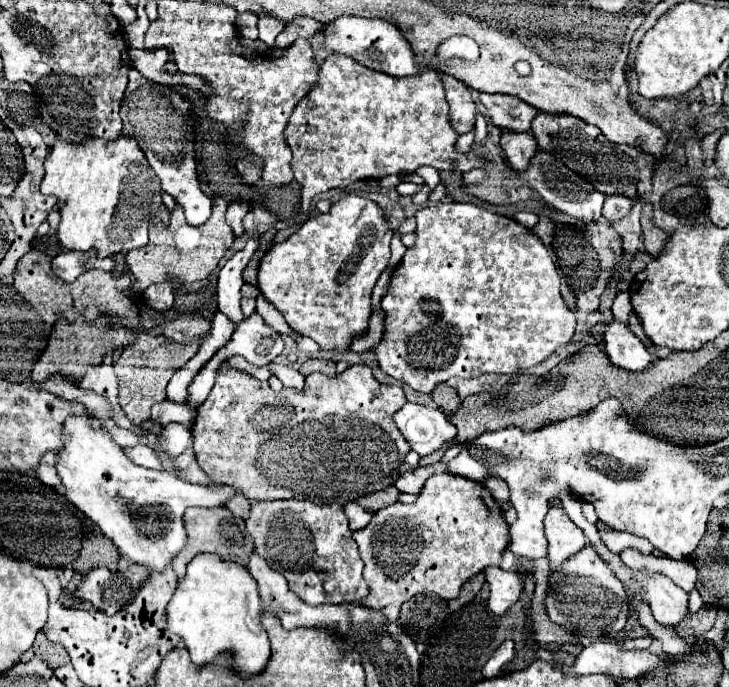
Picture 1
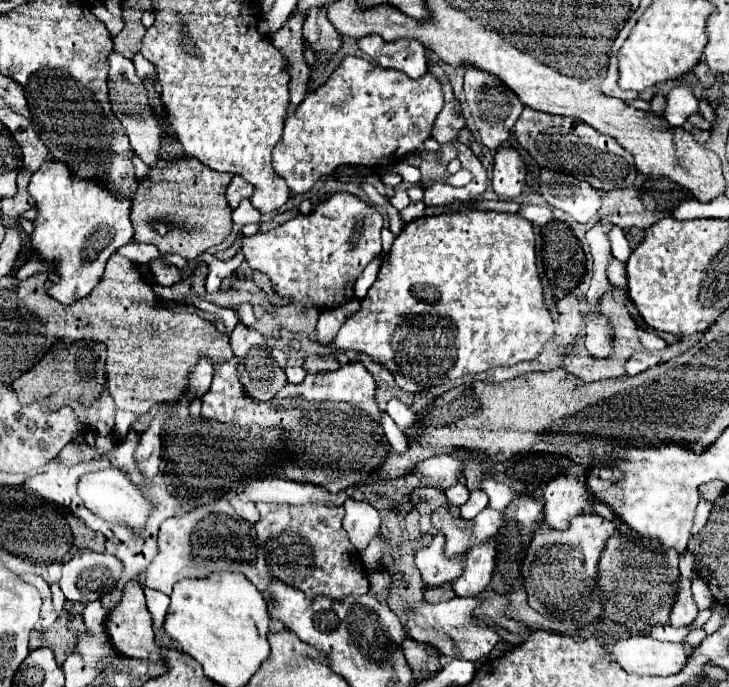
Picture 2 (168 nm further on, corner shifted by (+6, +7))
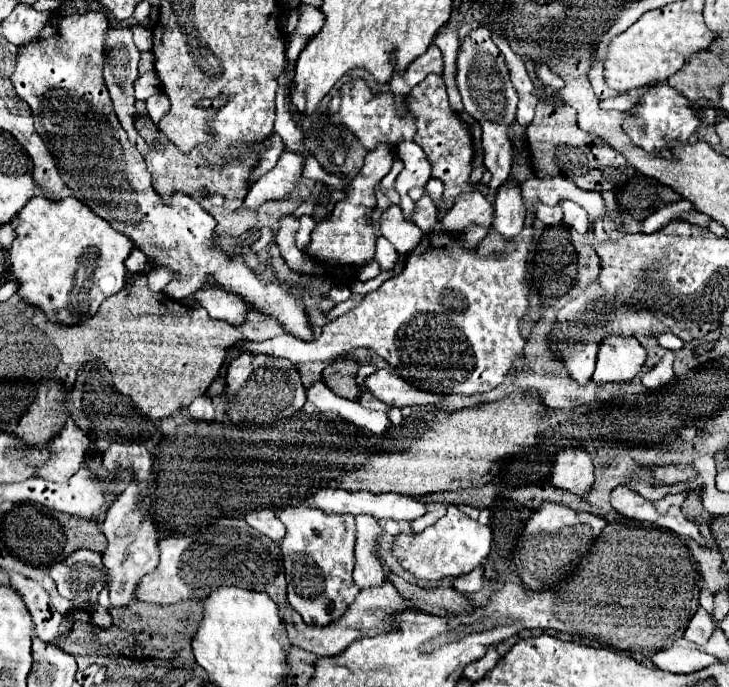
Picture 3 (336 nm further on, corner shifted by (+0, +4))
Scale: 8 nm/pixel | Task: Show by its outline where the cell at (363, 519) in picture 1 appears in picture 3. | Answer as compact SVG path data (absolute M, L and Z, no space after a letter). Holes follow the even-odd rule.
M357 515L357 543L355 543L355 571L353 581L359 589L379 587L385 581L383 563L379 561L381 527L371 515Z

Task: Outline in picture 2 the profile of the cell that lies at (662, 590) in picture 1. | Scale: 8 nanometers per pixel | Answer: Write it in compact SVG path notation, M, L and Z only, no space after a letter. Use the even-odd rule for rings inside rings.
M681 584L677 590L677 598L673 602L673 610L669 614L671 626L689 626L697 616L697 606L691 598L689 584Z

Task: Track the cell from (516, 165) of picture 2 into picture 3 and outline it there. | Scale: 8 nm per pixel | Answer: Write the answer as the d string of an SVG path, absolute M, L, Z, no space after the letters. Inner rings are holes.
M507 181L495 195L495 203L493 203L493 231L499 233L503 239L513 239L521 233L523 223L525 223L525 203L521 197L521 189L519 185Z

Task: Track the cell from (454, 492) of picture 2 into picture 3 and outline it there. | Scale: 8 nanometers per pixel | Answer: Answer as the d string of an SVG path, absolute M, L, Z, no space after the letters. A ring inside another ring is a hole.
M455 505L447 509L447 515L421 533L399 533L393 541L393 557L405 571L421 581L437 581L443 577L459 577L471 573L489 555L491 529L465 517Z

